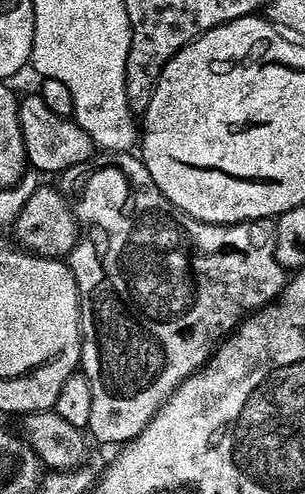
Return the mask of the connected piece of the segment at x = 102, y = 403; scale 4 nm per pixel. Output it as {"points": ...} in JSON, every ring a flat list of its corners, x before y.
{"points":[[115,153,107,161,95,169,91,165,81,164,78,167,68,167,60,172,60,186,70,196,73,196,72,209,78,224,88,230,82,232,76,247,69,252,67,262,75,277,77,292,80,293,81,315,81,362,79,369,91,381,91,421,87,428,88,434,93,435,101,443,117,443,124,445,134,439,155,417,155,413,169,400,169,395,189,375,195,374,205,366,207,360,213,356,221,341,229,336,231,331,241,324,247,315,254,314,269,303,272,303,287,282,287,269,279,265,275,257,275,237,277,224,273,219,251,219,247,223,204,223,179,209,164,195,151,181,151,173,147,173,145,164,133,153]]}

